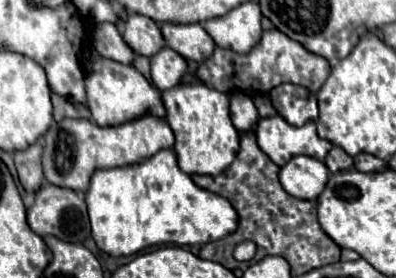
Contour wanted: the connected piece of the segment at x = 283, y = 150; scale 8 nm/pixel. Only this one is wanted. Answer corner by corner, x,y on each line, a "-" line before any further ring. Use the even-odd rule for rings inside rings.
280,115
258,121
256,141
258,147
278,167
282,167
294,155
308,155
322,161
332,149
330,141
316,135
314,123
306,123
304,127
292,127

